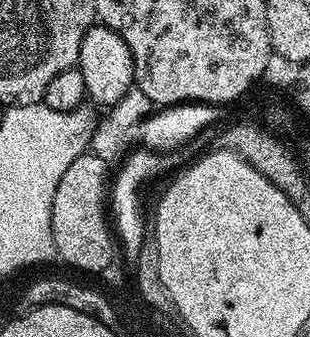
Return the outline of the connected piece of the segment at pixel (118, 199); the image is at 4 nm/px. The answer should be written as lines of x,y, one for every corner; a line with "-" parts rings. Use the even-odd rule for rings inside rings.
207,128
191,138
188,144
168,155
142,147
134,148
134,153
122,163
121,170
118,173
116,170
111,181
111,225
115,230
115,241
120,252
122,249
123,252
130,253
130,258
135,259
140,255
141,244
147,240
147,213
145,217
144,211
141,210
141,188
144,187
145,180
148,177
161,177
164,173
172,174
182,167
192,165
210,152
214,134
212,128

